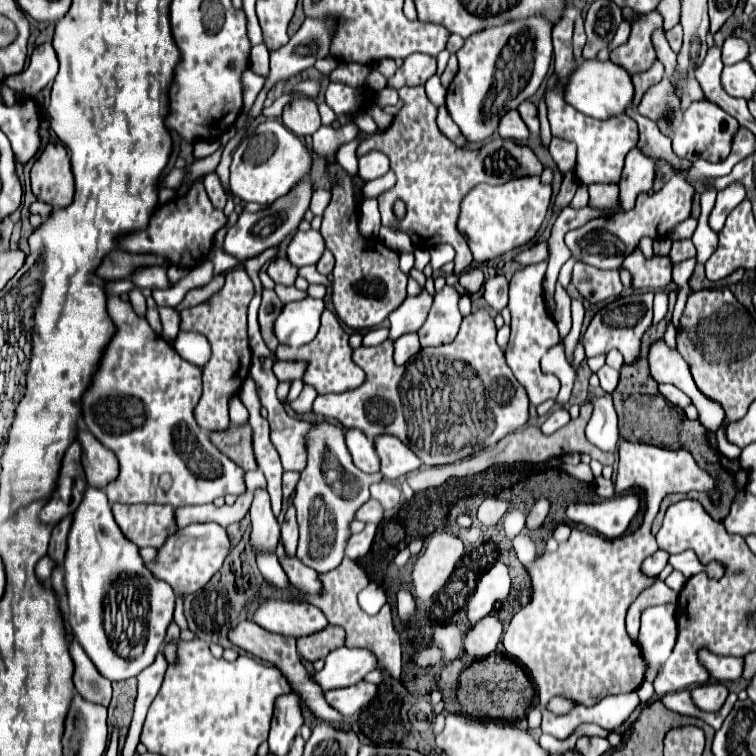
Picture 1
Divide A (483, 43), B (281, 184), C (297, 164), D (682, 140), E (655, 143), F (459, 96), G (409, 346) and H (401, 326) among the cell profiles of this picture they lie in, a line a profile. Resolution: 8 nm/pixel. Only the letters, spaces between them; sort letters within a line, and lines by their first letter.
A F
B C
D
E
G
H

